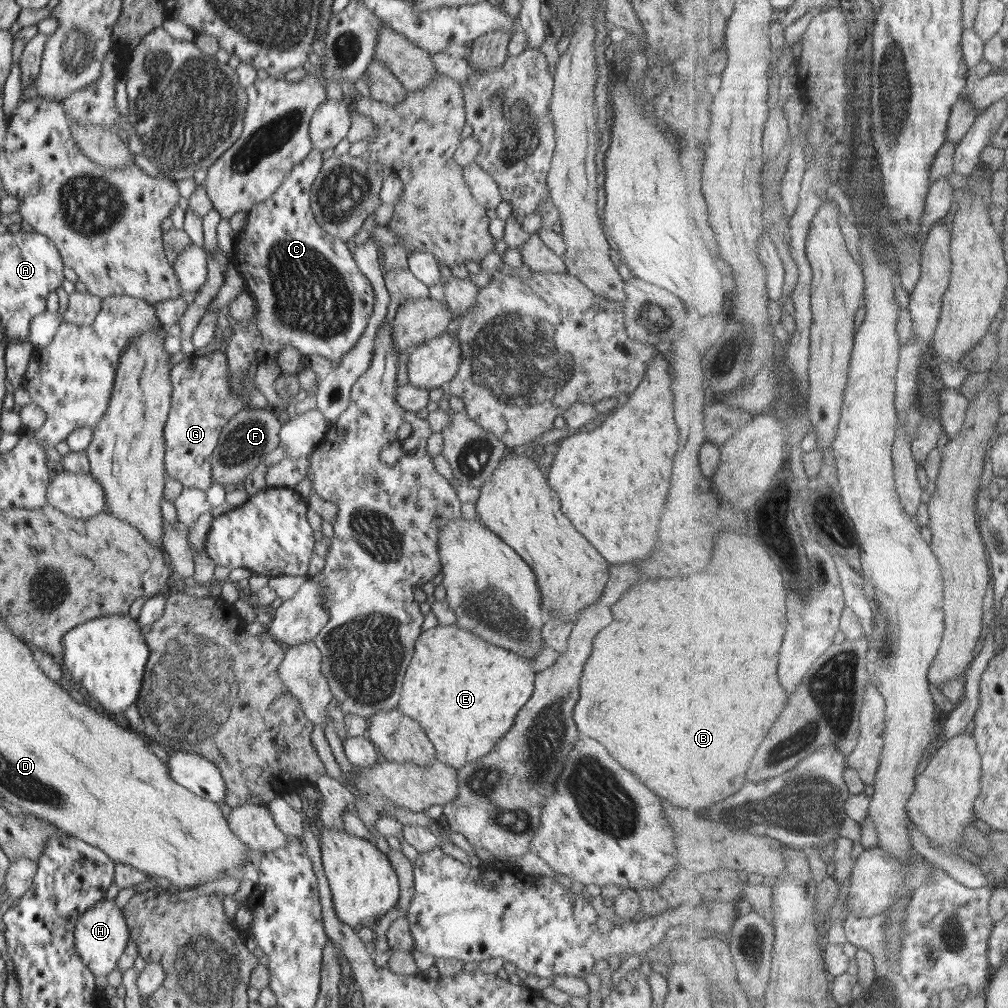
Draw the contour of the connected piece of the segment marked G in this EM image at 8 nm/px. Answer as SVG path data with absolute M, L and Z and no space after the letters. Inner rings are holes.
M220 350L199 353L171 367L173 382L170 411L163 431L167 475L183 487L208 490L212 482L210 456L224 426L246 408L242 397L234 398L227 356Z

